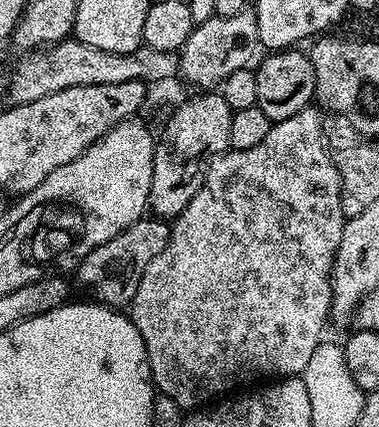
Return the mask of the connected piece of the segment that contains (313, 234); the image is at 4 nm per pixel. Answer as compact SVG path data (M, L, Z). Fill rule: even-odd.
M307 107L289 118L275 122L270 135L266 135L258 143L258 147L228 149L212 158L205 168L202 187L173 220L166 249L162 251L162 255L158 255L158 259L154 259L154 263L150 263L150 267L146 267L142 283L138 283L138 291L130 306L130 316L134 327L138 327L138 335L142 335L142 343L146 343L153 386L179 405L181 410L192 411L203 406L208 403L203 401L234 388L240 377L283 379L303 374L306 363L310 363L310 355L314 355L314 347L325 340L324 324L330 321L332 311L332 268L338 243L342 243L346 218L342 211L340 172L333 154L324 150L324 121L320 118L321 110L314 108L316 107Z

